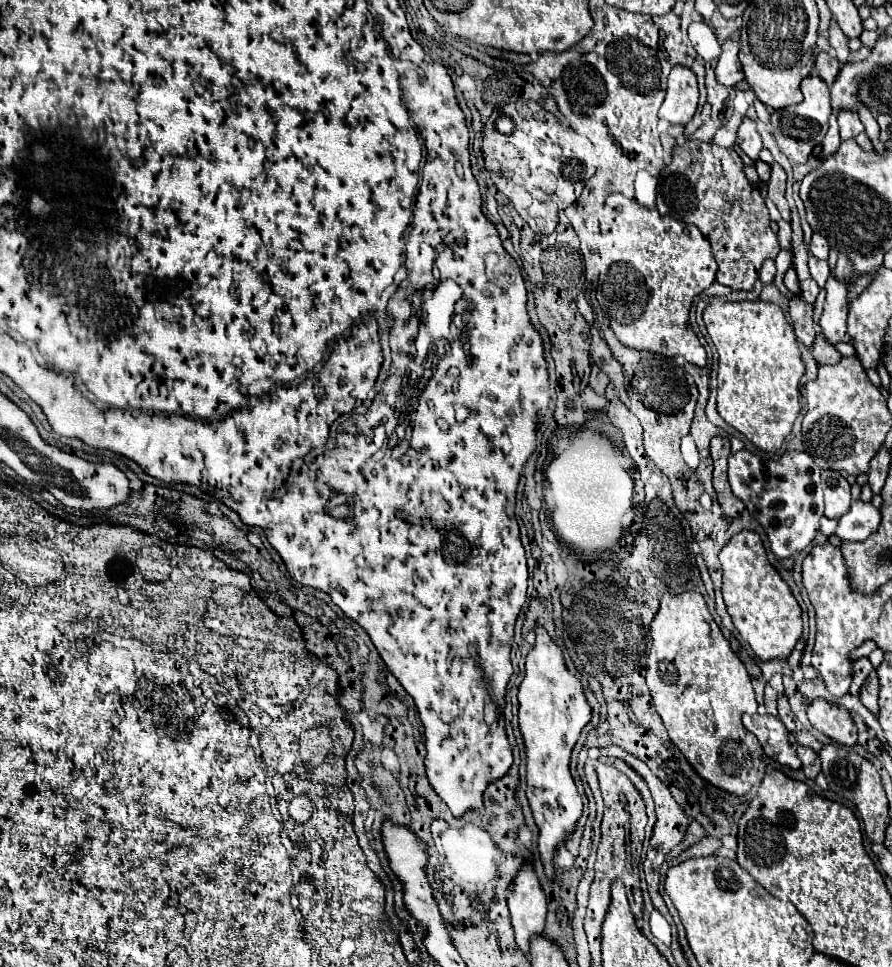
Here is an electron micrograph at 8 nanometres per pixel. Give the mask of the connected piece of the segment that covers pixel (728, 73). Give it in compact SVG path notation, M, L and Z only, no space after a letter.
M725 40L723 42L723 52L719 56L719 62L715 66L715 76L717 82L723 86L737 86L739 82L745 80L741 62L737 58L739 54L739 42L735 40Z

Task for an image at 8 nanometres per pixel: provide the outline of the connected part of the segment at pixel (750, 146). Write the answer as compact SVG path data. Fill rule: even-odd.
M743 118L741 126L739 126L739 132L737 132L737 144L739 148L751 158L751 160L757 160L759 158L759 152L763 150L763 140L757 132L757 126L753 124L753 120L749 118Z

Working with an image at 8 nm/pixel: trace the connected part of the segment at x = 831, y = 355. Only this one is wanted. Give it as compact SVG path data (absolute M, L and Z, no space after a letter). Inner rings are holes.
M817 334L817 338L815 338L811 354L813 354L813 358L815 358L815 362L819 366L823 366L823 364L839 364L839 360L841 360L841 354L831 344L825 344L825 340L821 340L821 334Z

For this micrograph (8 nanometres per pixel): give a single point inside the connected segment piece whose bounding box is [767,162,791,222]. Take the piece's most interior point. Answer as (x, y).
(776, 184)

